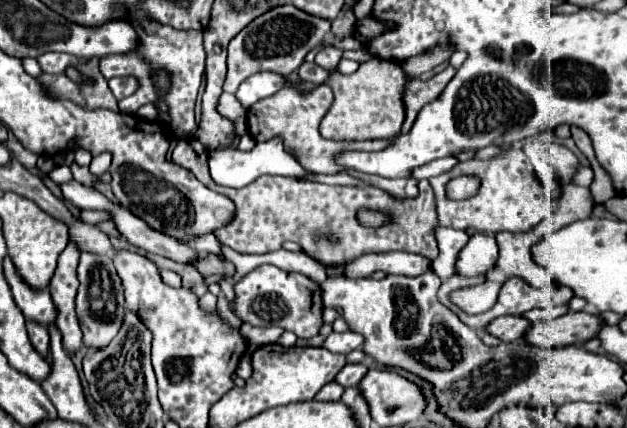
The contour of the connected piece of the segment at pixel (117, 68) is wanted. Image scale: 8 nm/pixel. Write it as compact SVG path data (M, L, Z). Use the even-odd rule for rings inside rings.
M136 16L132 20L134 28L138 28L138 36L142 40L142 48L130 56L106 56L100 60L100 70L106 80L114 76L136 76L140 80L140 88L136 94L130 98L120 100L120 110L126 114L136 114L136 110L144 104L150 104L158 98L156 88L152 84L150 72L152 68L166 68L172 74L172 88L166 96L166 102L170 106L170 116L172 116L172 132L182 138L182 136L194 136L194 128L198 126L194 120L194 104L198 96L198 88L202 82L204 74L204 62L206 62L206 52L204 52L203 31L202 30L174 30L170 26L162 24L142 24L142 16Z

